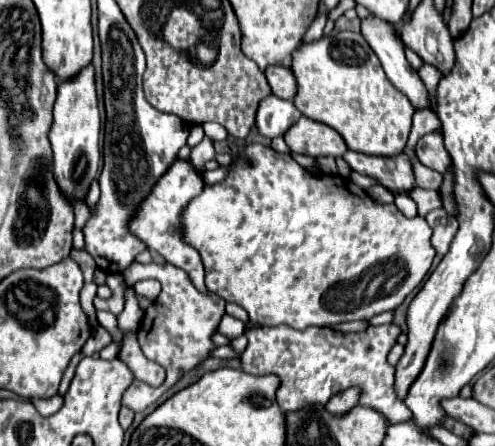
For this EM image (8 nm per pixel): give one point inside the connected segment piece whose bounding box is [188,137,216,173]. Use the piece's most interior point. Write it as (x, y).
(204, 152)

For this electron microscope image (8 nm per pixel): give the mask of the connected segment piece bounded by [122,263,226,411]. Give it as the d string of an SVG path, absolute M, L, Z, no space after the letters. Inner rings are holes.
M132 263L122 275L128 285L136 283L138 279L150 279L150 277L158 279L162 283L160 297L144 313L144 319L140 323L138 341L140 341L144 357L150 361L156 361L158 365L164 367L166 381L160 387L150 387L144 381L136 381L126 389L126 393L122 397L122 405L130 407L132 411L144 411L148 405L156 403L158 397L166 389L170 389L186 371L194 369L200 361L210 357L210 353L216 347L212 343L212 335L216 333L218 323L224 315L226 301L214 293L200 295L200 291L196 291L194 285L190 283L188 275L170 263L164 263L164 265Z

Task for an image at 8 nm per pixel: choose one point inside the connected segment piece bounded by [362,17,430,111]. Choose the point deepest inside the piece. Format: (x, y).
(381, 36)

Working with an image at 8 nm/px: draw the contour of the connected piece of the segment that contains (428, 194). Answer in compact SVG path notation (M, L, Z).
M416 187L416 189L412 189L408 195L418 203L418 213L420 213L420 217L424 217L424 215L426 215L428 211L432 211L434 207L440 207L440 205L442 205L438 191L426 191L426 189Z

